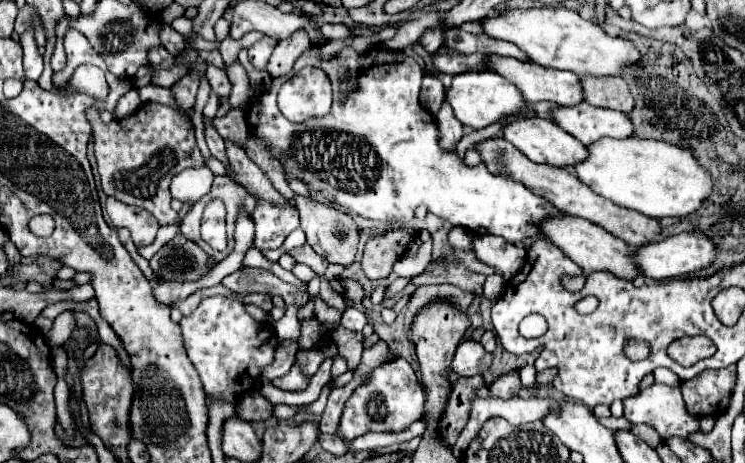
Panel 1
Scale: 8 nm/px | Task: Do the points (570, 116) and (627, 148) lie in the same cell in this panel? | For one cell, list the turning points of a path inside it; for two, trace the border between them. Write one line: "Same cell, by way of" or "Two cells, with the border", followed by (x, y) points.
Two cells, with the border (587, 146), (592, 145), (593, 143), (595, 143), (595, 141), (598, 141), (602, 138), (628, 139), (635, 136)

